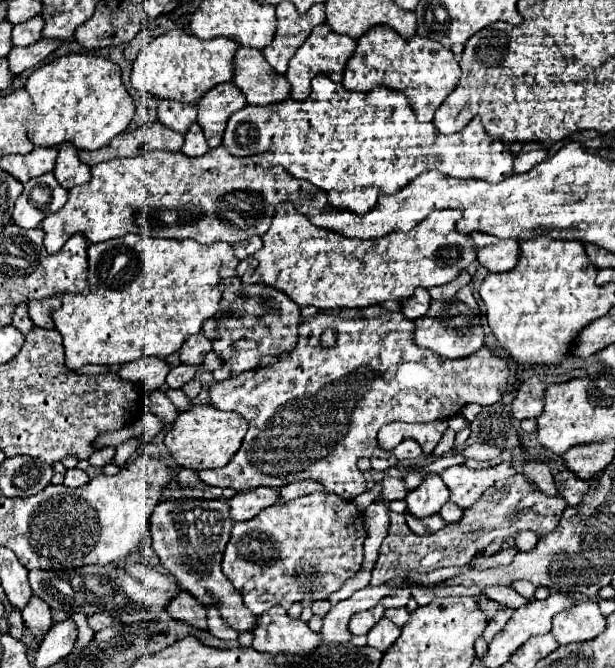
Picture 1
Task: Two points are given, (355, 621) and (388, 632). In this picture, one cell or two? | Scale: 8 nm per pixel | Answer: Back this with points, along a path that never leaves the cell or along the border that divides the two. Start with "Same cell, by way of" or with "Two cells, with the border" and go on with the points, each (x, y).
Two cells, with the border (367, 635), (373, 629), (374, 624), (384, 615)

